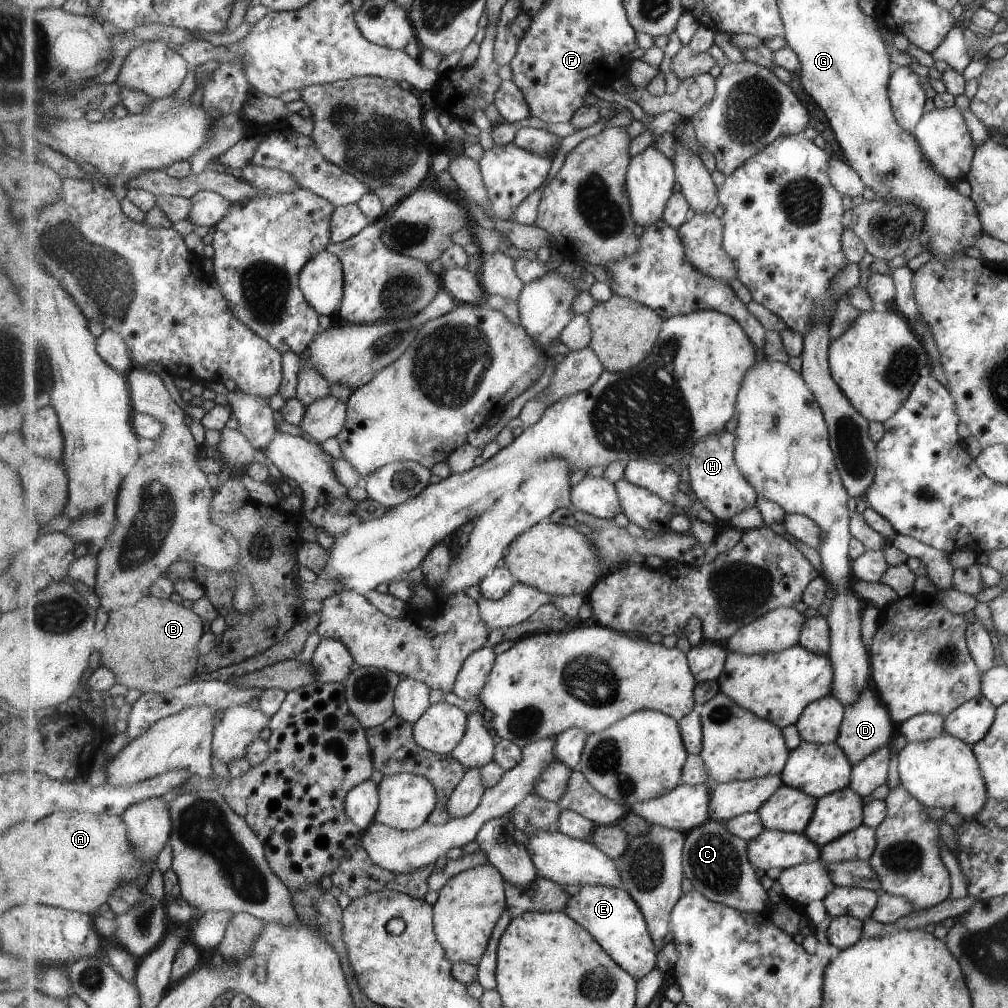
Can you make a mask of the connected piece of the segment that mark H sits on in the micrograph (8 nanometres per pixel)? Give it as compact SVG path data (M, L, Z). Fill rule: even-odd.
M721 431L704 436L695 445L687 460L691 478L691 489L697 494L702 505L724 525L735 514L757 506L759 494L748 478L741 472L736 461L736 436Z

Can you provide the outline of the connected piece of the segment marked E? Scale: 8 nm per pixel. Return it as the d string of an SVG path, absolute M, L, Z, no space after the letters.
M585 885L577 895L569 899L564 911L592 933L613 960L638 981L658 966L659 950L653 940L648 920L640 905L625 888Z

